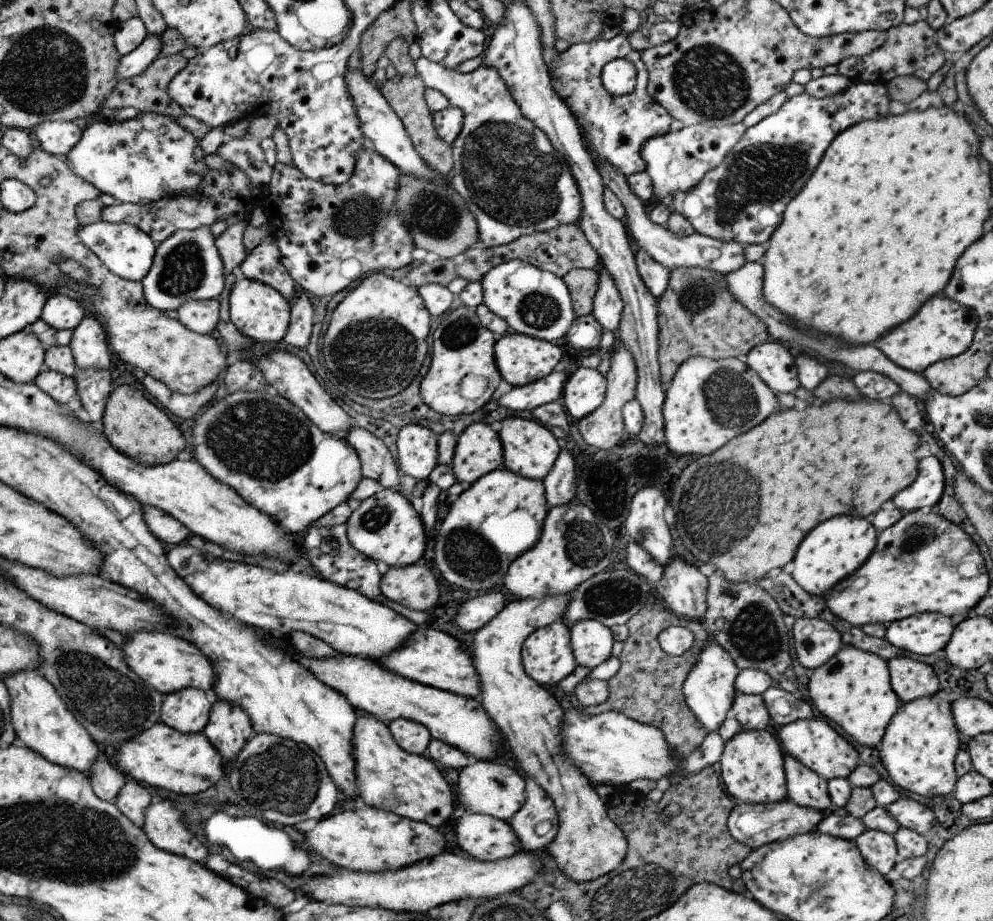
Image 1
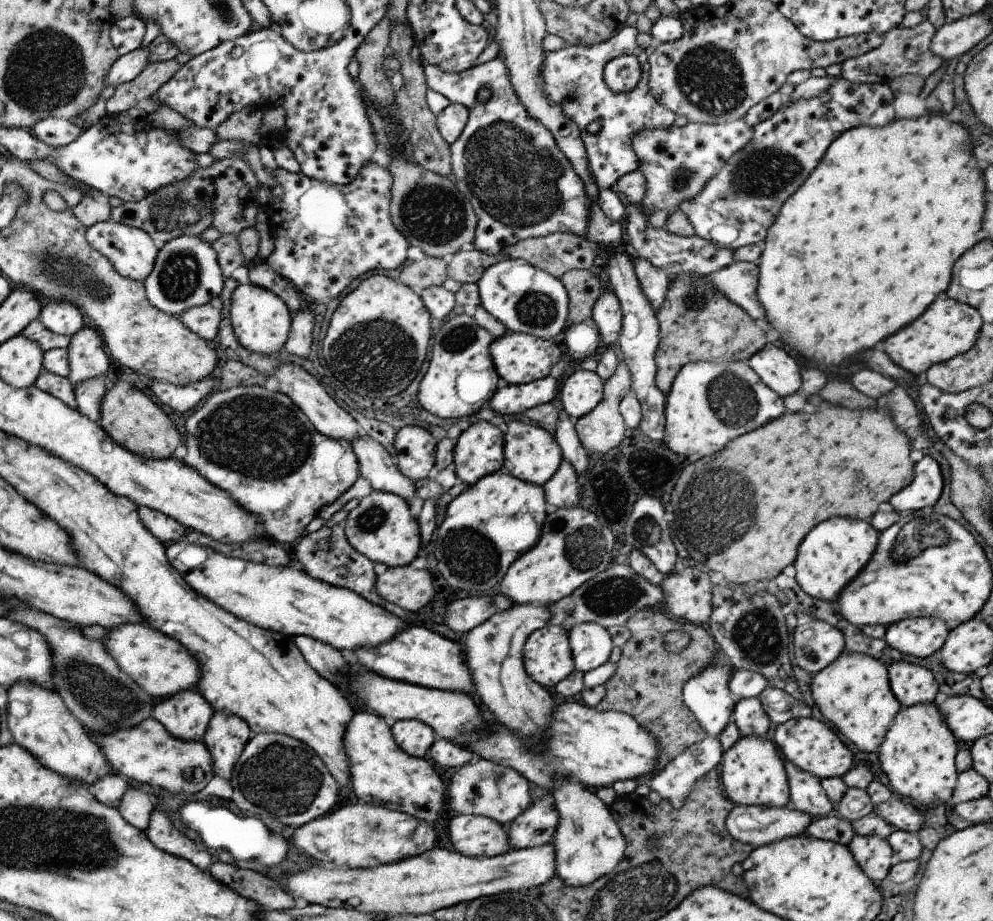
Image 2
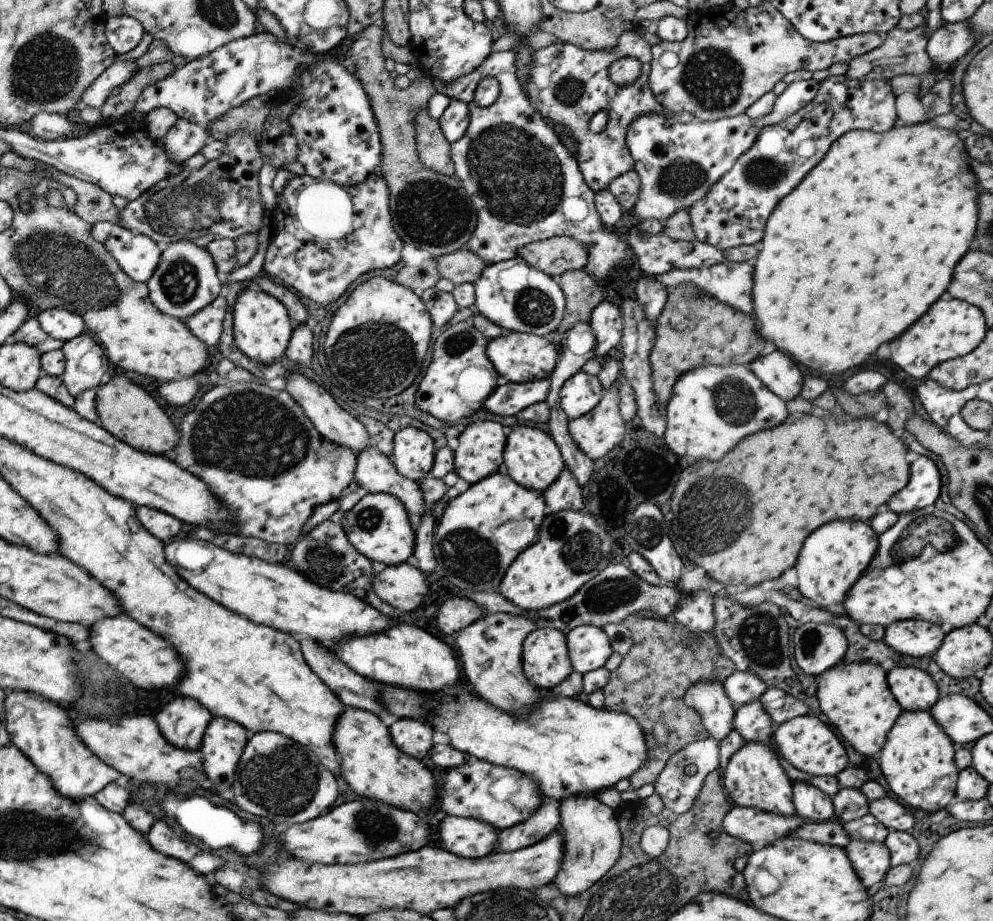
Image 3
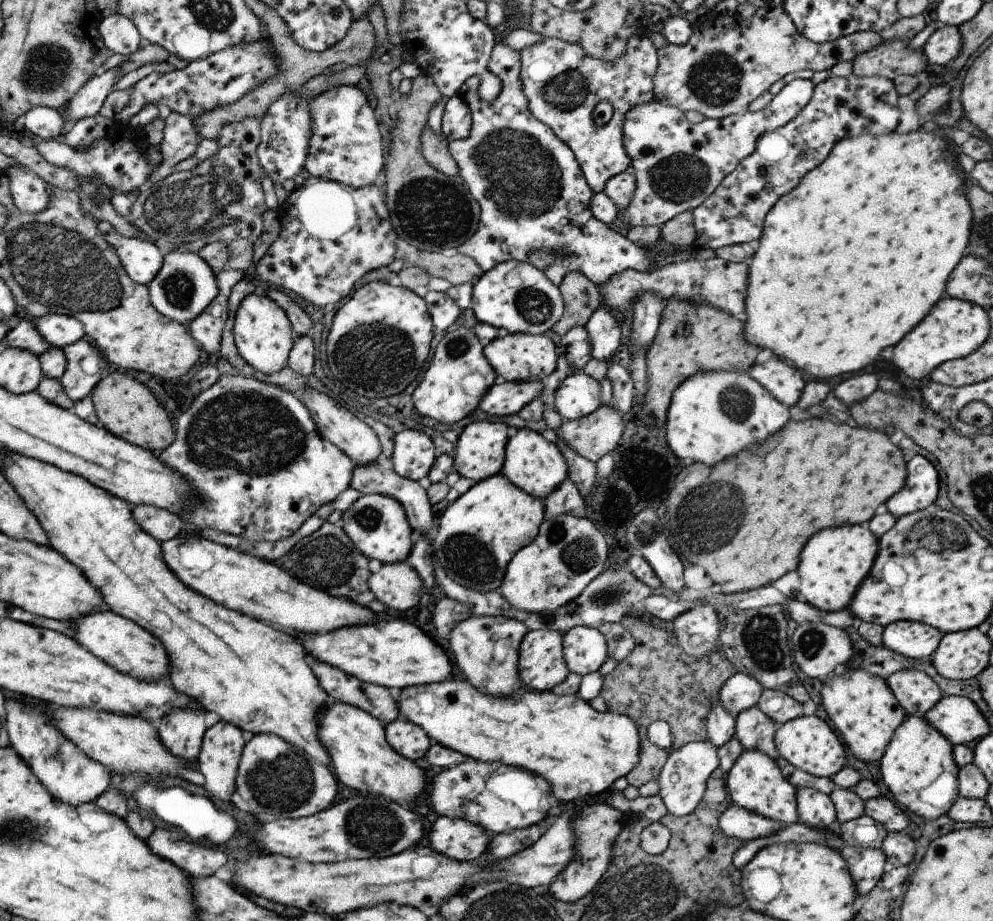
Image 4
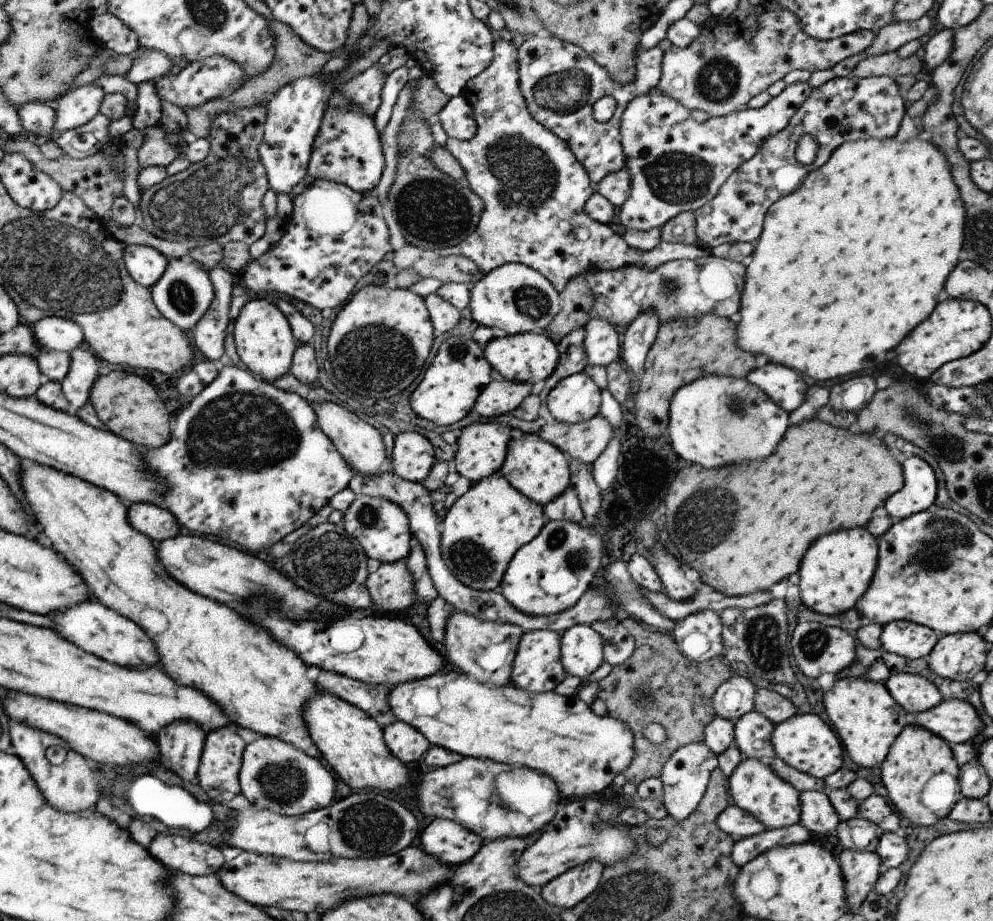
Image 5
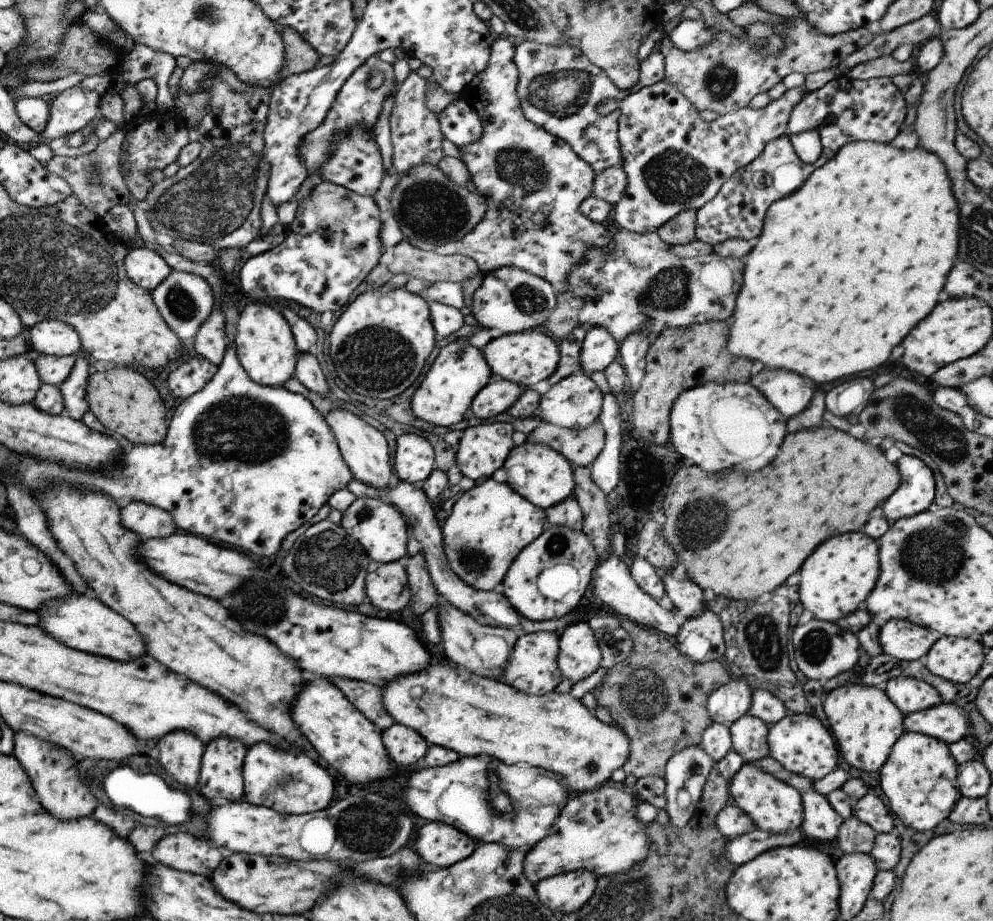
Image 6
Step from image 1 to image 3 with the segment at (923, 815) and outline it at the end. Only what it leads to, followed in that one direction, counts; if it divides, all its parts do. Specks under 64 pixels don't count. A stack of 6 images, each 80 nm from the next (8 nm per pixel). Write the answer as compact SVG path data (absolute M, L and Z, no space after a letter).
M887 795L869 804L869 813L875 816L888 830L910 832L914 828L916 817L912 812Z

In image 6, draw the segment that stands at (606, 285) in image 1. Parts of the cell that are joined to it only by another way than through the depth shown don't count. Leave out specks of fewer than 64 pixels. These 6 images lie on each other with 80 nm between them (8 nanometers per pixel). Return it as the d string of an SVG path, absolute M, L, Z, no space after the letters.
M601 326L588 328L580 353L582 372L589 376L590 373L604 371L616 360L619 345L609 330Z

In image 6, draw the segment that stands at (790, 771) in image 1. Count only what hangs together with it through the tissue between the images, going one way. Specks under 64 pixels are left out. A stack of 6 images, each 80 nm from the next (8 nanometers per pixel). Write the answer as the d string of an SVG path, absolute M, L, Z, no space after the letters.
M808 790L801 794L803 804L802 830L812 840L828 842L837 838L840 825L845 821L818 791Z

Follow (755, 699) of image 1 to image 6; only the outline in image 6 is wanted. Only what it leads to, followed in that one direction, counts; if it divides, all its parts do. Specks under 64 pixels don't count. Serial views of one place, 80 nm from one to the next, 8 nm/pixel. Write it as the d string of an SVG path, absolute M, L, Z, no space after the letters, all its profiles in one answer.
M746 713L729 725L729 729L732 749L740 753L746 763L756 763L769 756L769 729L762 719Z

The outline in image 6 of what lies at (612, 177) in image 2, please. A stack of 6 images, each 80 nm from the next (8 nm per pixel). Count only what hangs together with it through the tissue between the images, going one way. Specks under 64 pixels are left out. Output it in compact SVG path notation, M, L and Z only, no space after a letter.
M523 41L515 45L514 62L519 70L517 93L525 117L541 126L546 132L567 142L597 175L603 170L622 164L618 129L620 111L614 110L608 116L600 116L596 107L604 98L621 101L631 91L656 84L665 75L665 57L652 51L640 62L639 79L632 90L616 88L608 75L582 54L578 47L568 43L547 45L538 41Z

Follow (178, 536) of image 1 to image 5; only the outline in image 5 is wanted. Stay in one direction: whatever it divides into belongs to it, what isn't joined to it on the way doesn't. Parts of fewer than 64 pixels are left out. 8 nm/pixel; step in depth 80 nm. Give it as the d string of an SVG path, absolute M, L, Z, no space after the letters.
M132 503L128 509L132 525L156 543L172 539L180 532L177 517L161 505Z

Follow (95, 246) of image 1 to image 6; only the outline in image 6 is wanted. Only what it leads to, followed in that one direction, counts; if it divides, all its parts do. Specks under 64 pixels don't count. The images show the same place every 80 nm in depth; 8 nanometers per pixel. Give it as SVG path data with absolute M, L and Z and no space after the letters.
M144 246L129 249L125 269L138 286L154 290L172 272L172 267L161 254Z

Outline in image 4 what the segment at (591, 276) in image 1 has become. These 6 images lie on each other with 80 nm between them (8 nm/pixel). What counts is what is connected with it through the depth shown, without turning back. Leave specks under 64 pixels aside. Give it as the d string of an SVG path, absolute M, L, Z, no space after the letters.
M570 271L559 284L565 307L552 330L562 336L575 326L585 326L592 313L602 306L603 296L598 285L585 274Z

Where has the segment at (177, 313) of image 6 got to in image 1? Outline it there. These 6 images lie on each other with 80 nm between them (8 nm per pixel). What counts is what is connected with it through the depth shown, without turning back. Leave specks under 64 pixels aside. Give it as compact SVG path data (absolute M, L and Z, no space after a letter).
M202 225L198 229L177 230L172 237L157 244L156 258L144 281L145 298L151 307L173 312L189 300L216 299L225 290L225 263L216 246L217 238L210 227Z

